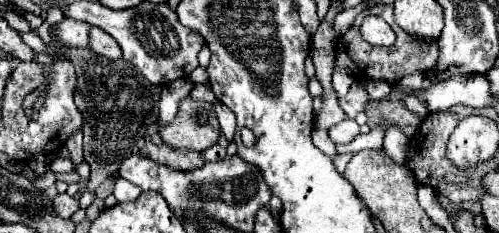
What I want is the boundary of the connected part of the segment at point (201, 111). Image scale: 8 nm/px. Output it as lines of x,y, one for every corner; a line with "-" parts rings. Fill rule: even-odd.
186,97
180,103
176,119
160,131
160,137
166,145
172,145
176,149
204,151
210,145
218,143
220,133
222,131
212,103
192,101

